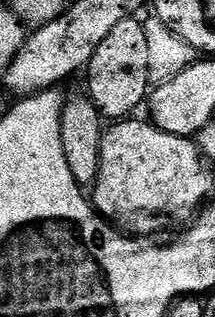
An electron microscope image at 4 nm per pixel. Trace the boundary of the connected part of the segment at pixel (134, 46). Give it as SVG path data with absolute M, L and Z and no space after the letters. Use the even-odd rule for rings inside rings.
M136 17L122 19L98 43L98 51L90 59L86 70L88 76L87 96L99 109L101 118L128 119L133 116L136 108L145 104L150 93L150 50L146 44L144 21ZM112 117L112 118L108 118Z

